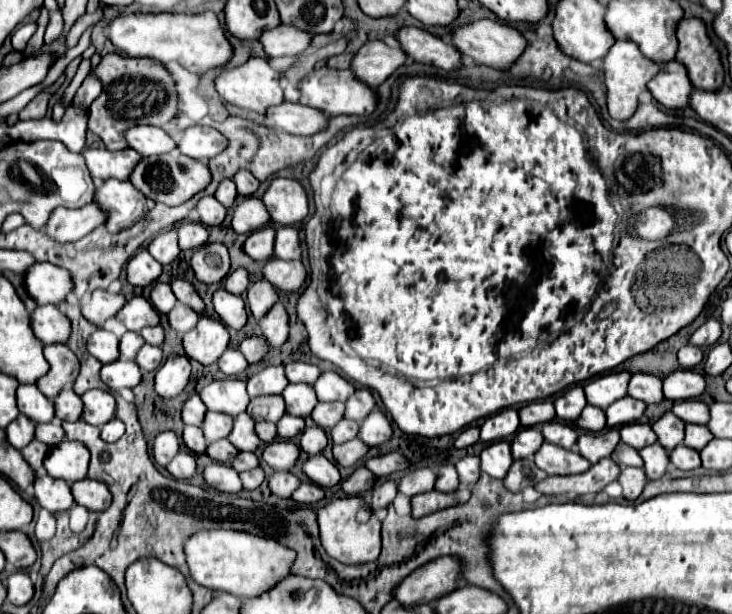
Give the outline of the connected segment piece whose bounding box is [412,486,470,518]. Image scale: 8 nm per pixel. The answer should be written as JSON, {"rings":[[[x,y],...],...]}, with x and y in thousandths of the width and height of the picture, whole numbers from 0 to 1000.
{"rings":[[[631,792],[620,801],[587,798],[579,805],[568,805],[563,811],[563,844],[577,844],[623,821],[634,821],[639,811],[642,811],[642,795],[631,795]]]}

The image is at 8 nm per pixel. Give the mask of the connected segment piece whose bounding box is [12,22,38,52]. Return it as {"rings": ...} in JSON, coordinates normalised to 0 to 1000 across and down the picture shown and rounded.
{"rings":[[[36,36],[36,39],[30,39],[19,55],[16,55],[16,75],[19,75],[19,81],[33,81],[33,75],[36,75],[36,68],[44,62],[44,55],[49,52],[49,46],[52,46],[52,39],[49,36]]]}

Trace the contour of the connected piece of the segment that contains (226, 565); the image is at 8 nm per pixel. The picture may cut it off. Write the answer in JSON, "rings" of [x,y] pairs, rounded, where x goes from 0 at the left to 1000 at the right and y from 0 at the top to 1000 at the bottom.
{"rings":[[[273,863],[254,879],[251,906],[265,948],[281,958],[314,964],[325,974],[355,971],[385,938],[393,938],[396,919],[402,915],[402,899],[377,879],[322,863]]]}

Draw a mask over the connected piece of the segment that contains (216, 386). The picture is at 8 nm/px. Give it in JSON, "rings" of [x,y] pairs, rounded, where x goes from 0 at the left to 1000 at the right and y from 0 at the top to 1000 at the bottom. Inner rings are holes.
{"rings":[[[325,616],[287,622],[273,635],[273,648],[284,668],[306,671],[314,678],[331,674],[342,655],[342,645],[336,638],[336,622]]]}

